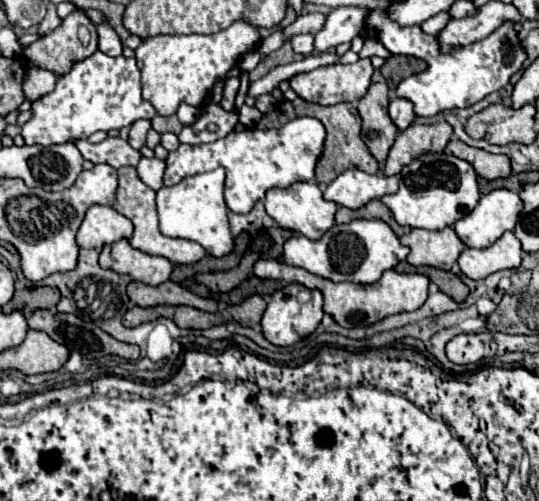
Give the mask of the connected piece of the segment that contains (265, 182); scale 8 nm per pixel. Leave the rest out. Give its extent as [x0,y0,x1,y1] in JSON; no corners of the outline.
[163,116,325,214]

